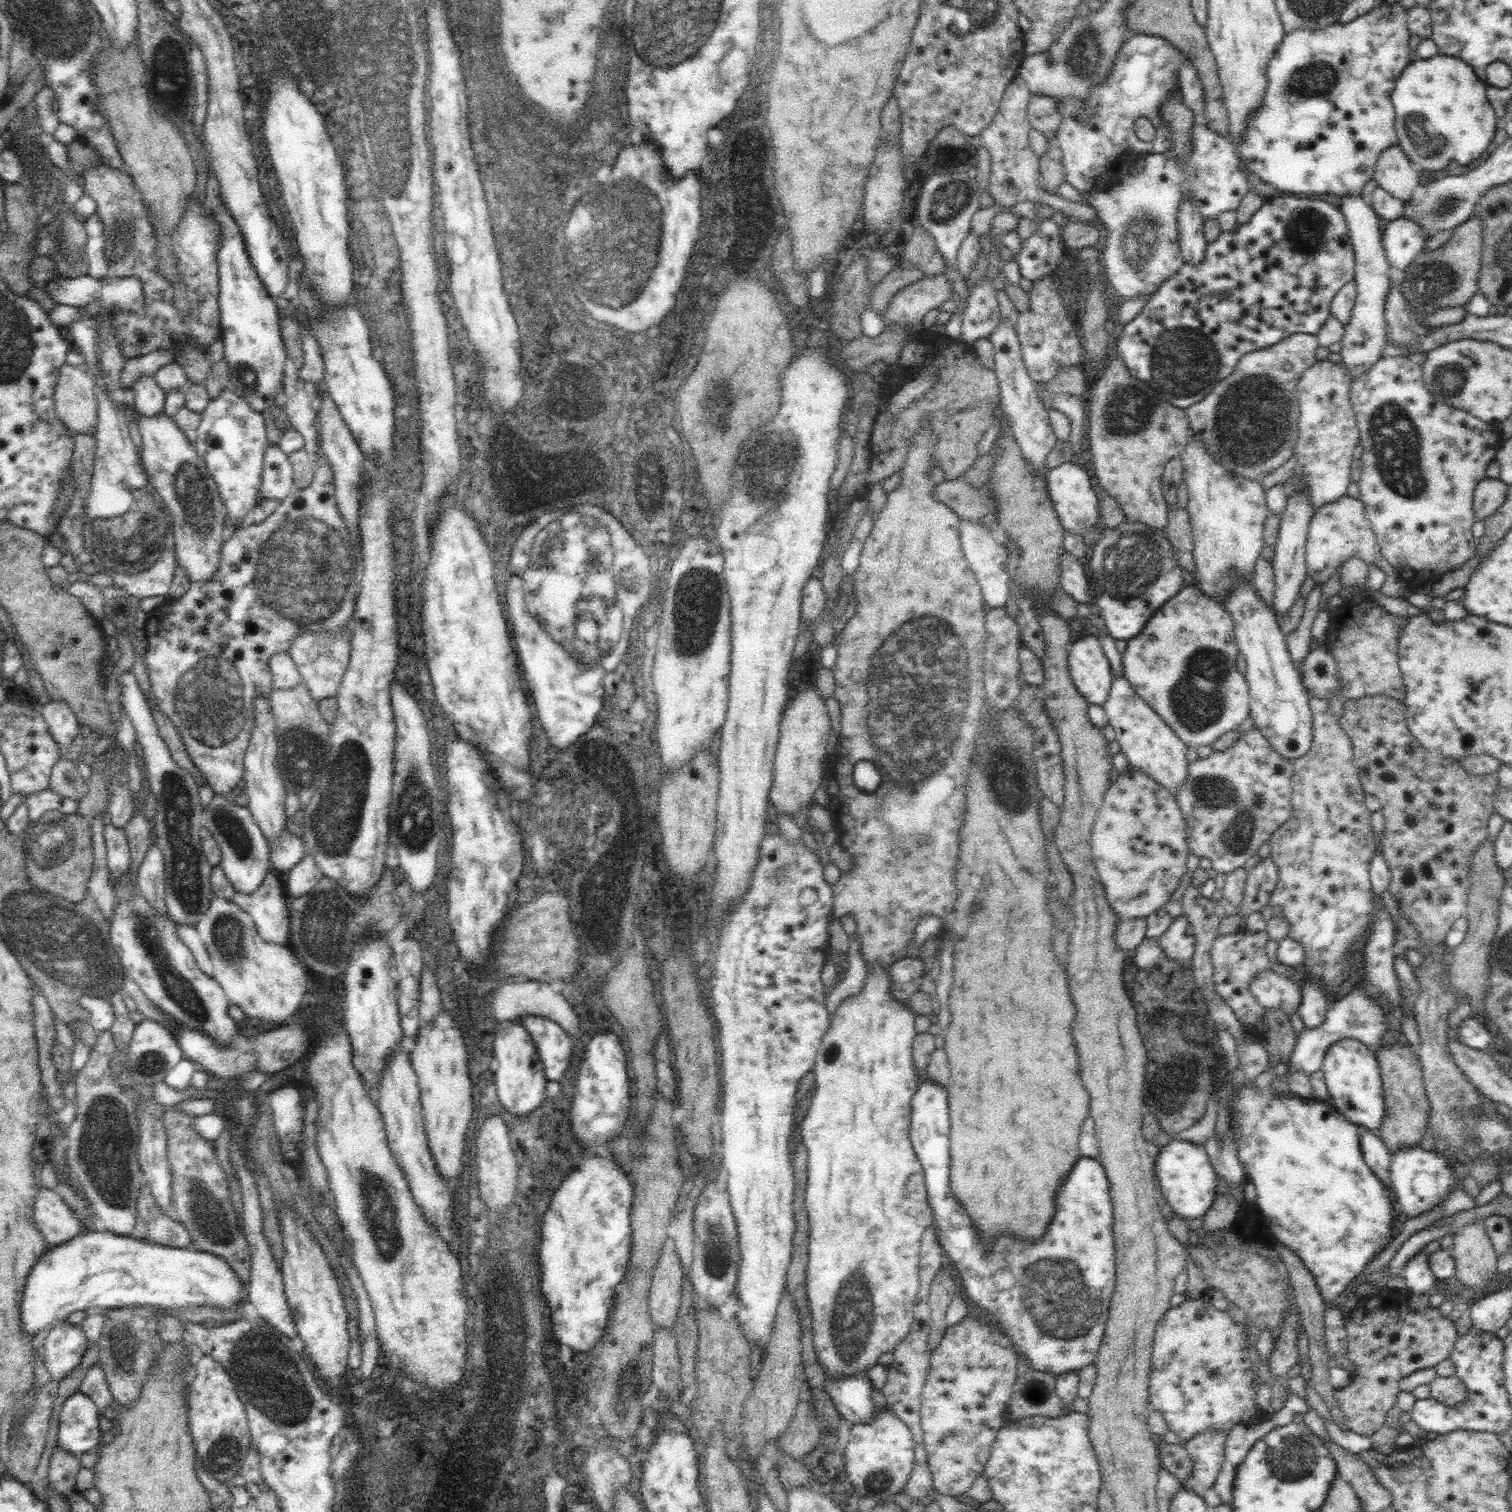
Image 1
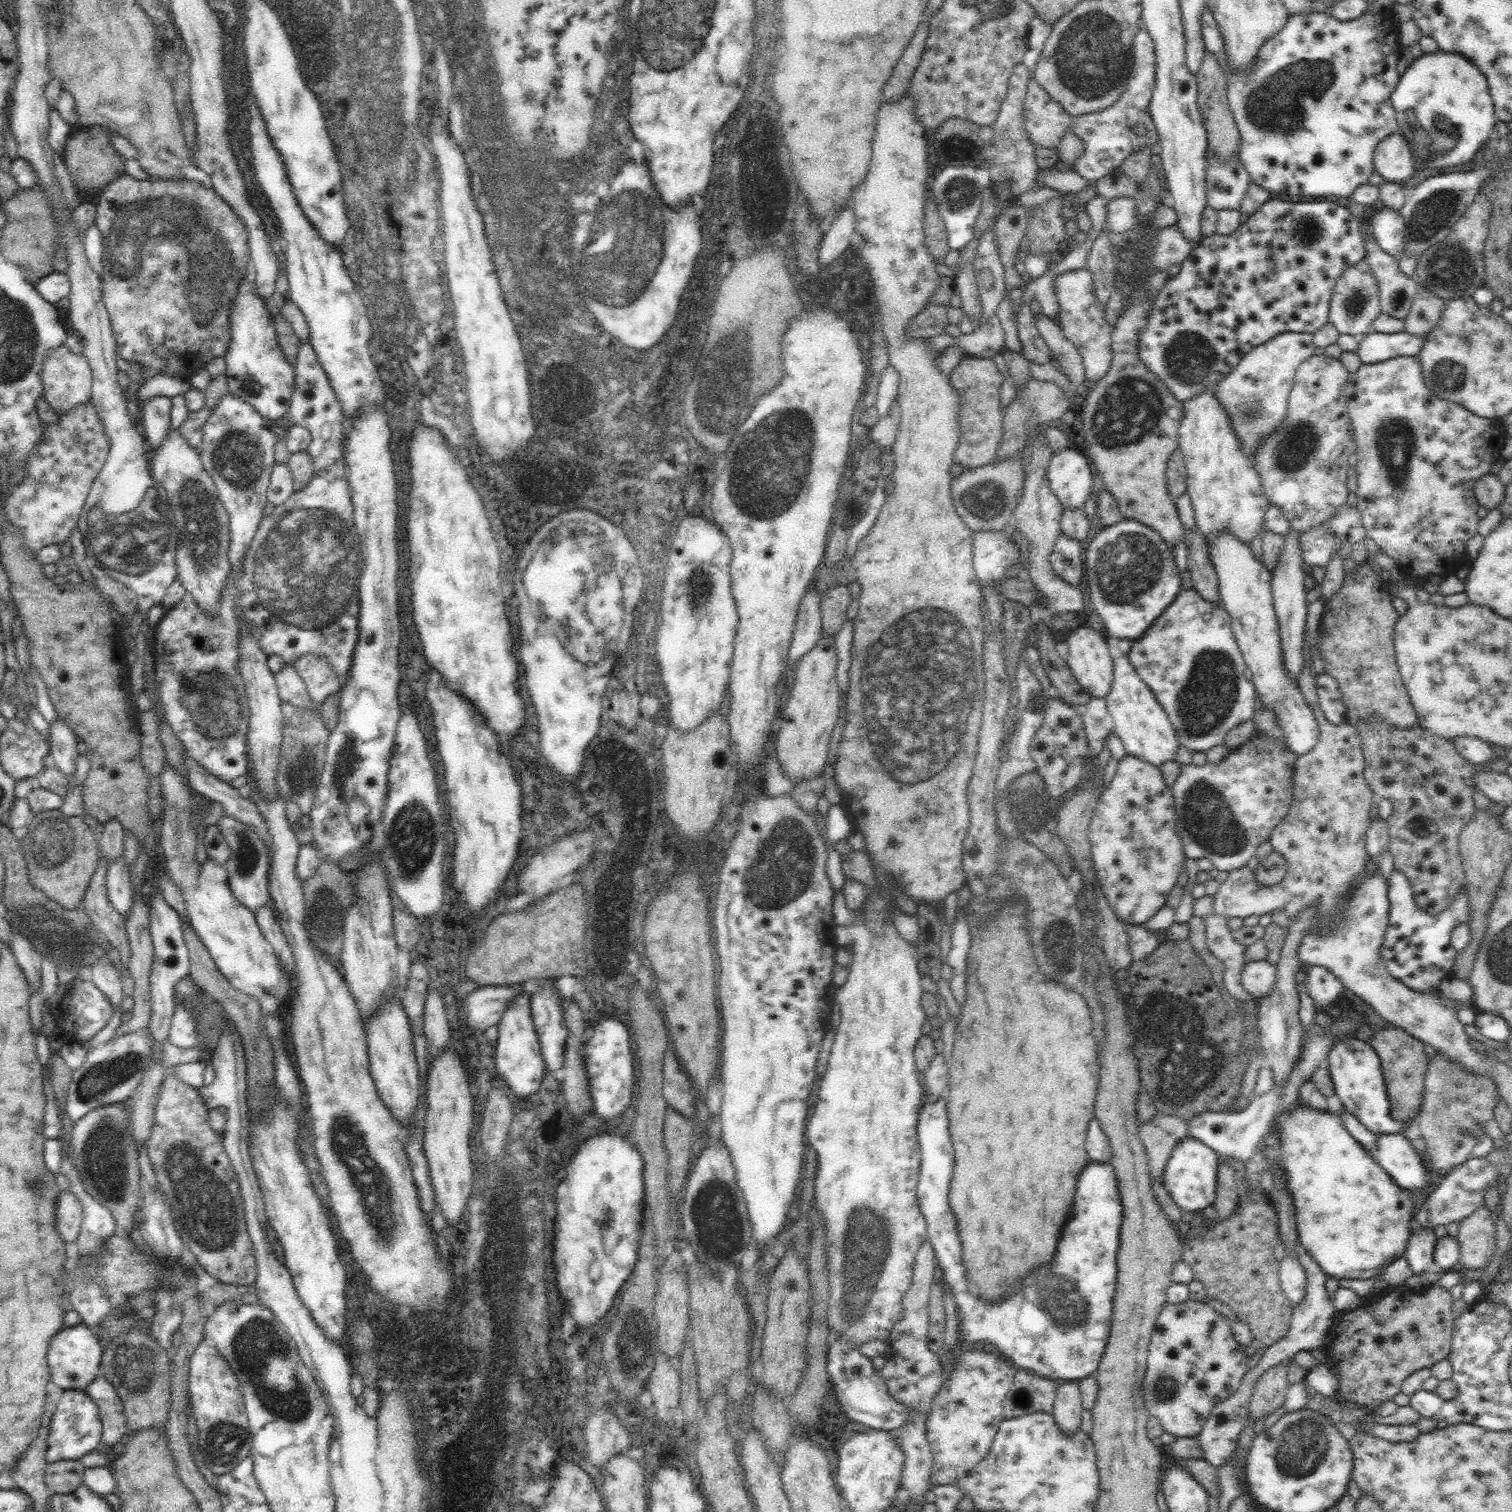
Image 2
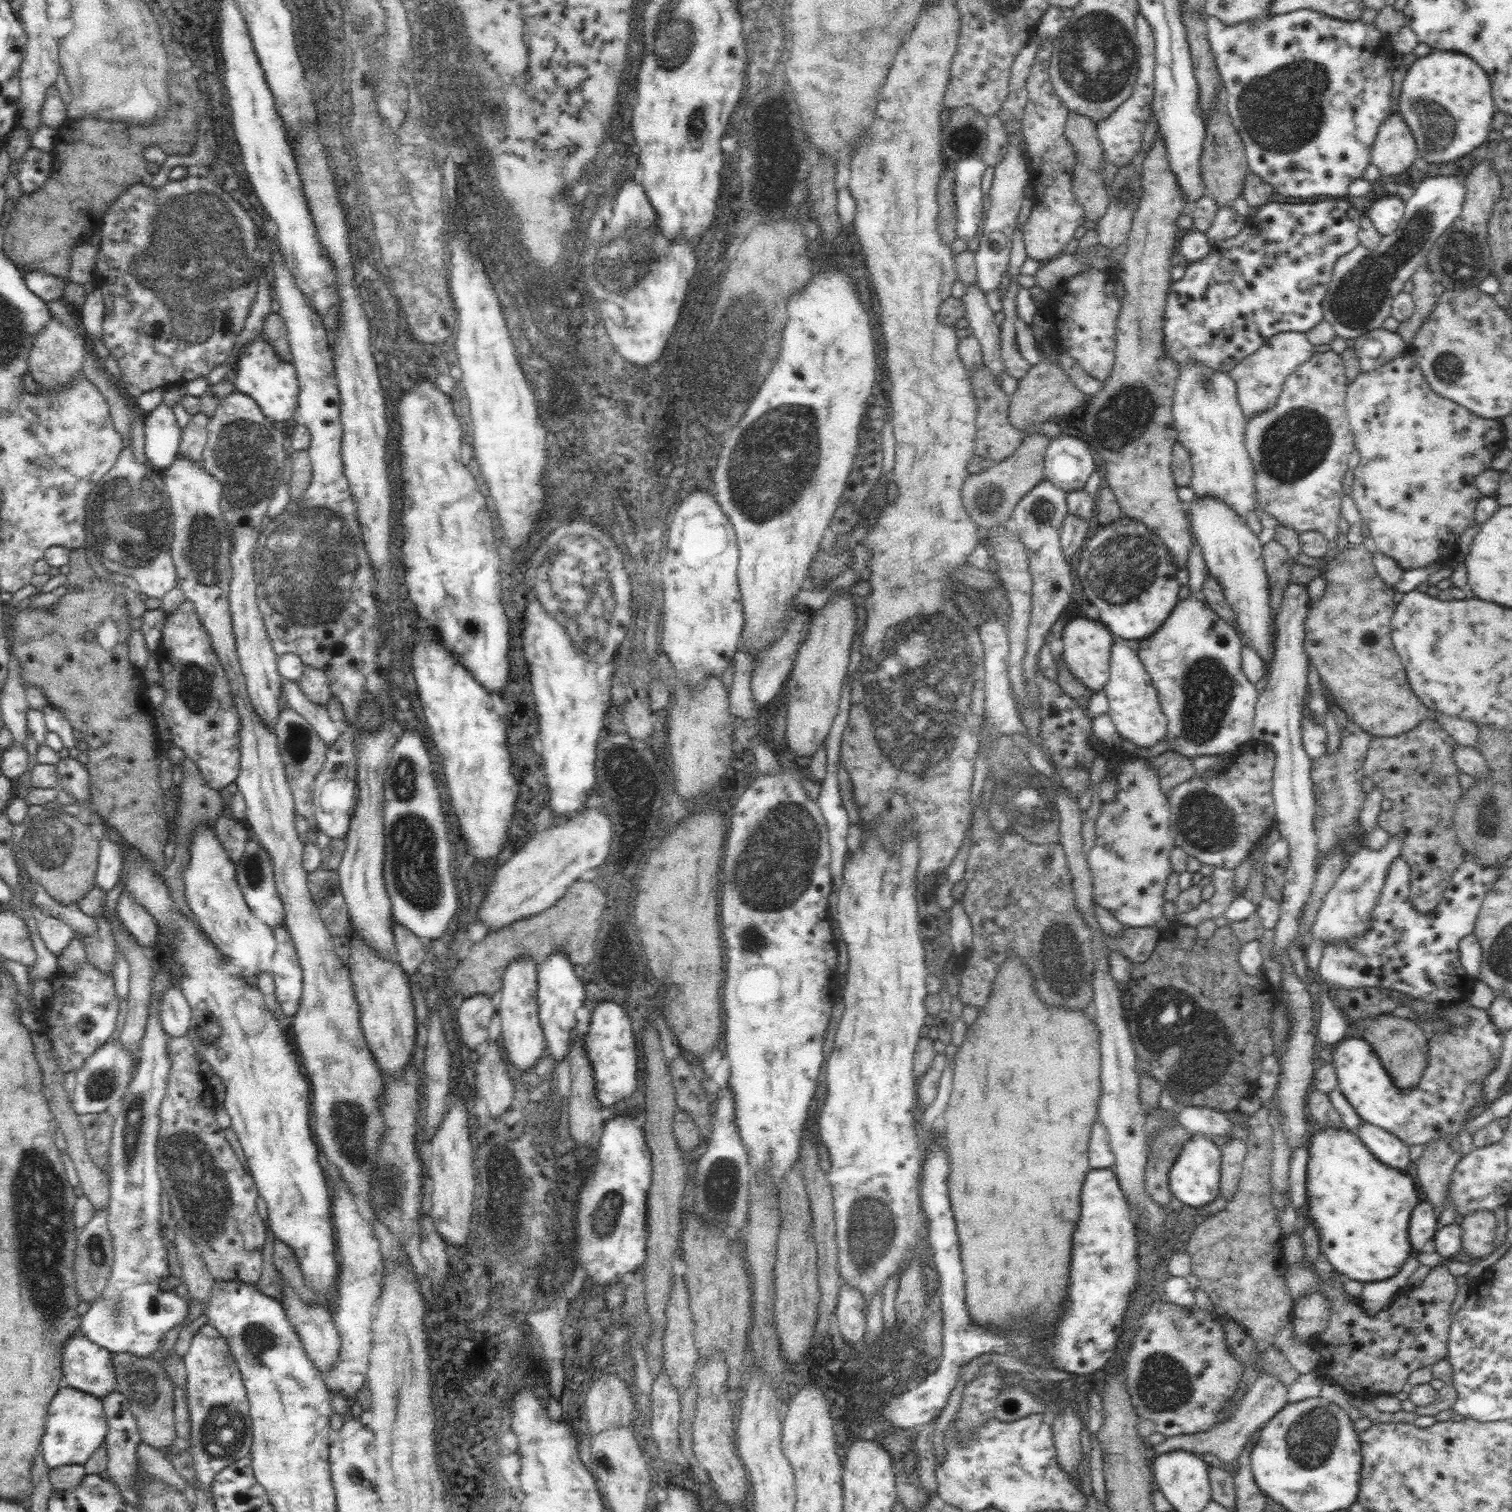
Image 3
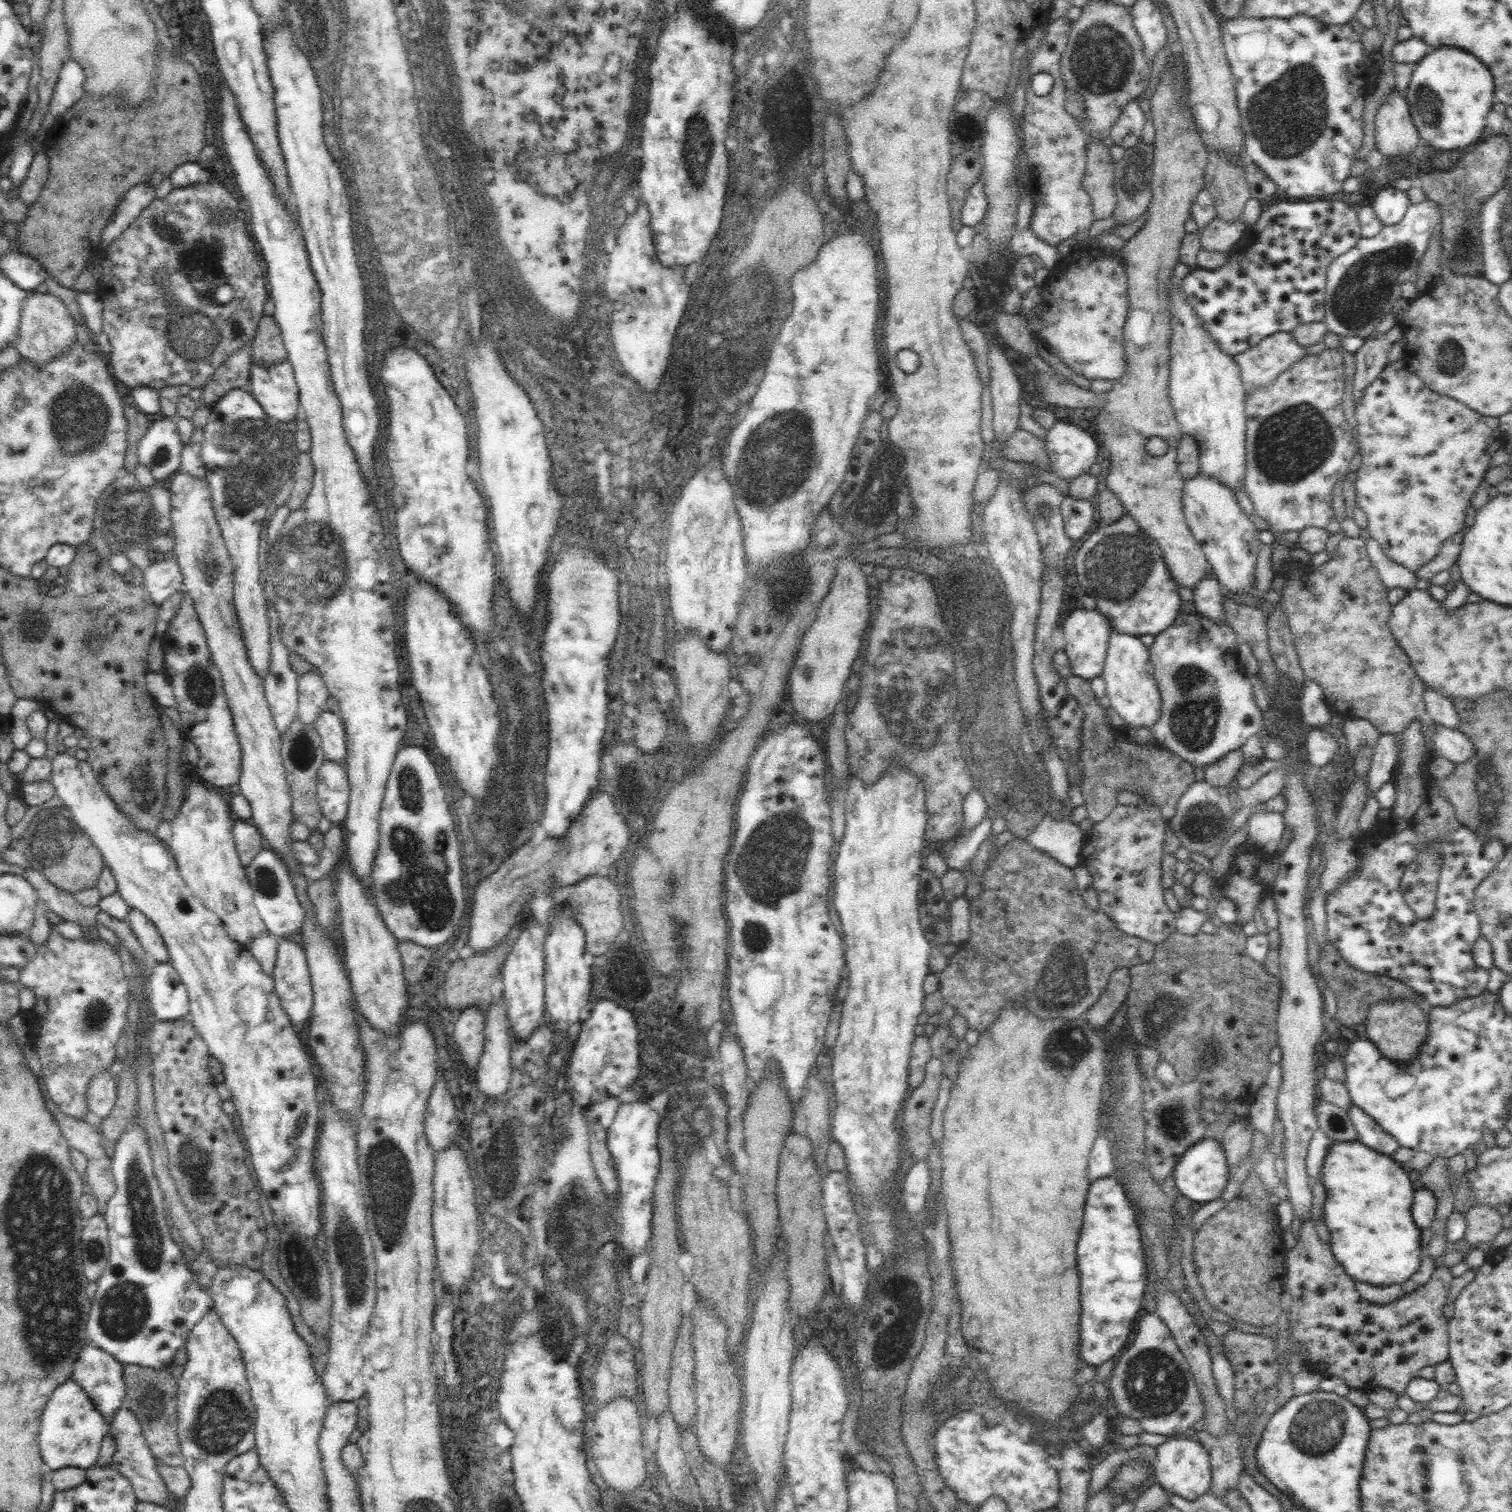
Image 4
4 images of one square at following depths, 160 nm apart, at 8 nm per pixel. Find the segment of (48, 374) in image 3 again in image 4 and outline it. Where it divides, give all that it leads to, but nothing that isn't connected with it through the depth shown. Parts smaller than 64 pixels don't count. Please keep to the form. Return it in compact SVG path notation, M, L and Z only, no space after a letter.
M35 290L27 293L28 296L22 304L19 333L13 347L36 366L45 366L53 358L68 352L75 343L76 322L58 297L50 293L36 293Z

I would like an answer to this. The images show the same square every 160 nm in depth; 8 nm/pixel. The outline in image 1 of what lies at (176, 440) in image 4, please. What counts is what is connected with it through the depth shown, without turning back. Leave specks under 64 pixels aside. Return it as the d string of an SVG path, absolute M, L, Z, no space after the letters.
M154 376L138 378L131 390L135 394L135 409L139 415L151 417L164 411L165 392L158 386Z

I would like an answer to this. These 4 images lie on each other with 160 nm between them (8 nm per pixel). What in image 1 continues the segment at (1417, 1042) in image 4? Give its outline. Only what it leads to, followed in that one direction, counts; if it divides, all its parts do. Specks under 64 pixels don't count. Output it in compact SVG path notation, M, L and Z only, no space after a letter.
M1400 1041L1391 1046L1381 1047L1375 1055L1381 1070L1385 1102L1385 1115L1381 1120L1379 1137L1391 1153L1408 1146L1418 1146L1418 1142L1429 1133L1431 1104L1425 1091L1423 1068L1417 1050Z

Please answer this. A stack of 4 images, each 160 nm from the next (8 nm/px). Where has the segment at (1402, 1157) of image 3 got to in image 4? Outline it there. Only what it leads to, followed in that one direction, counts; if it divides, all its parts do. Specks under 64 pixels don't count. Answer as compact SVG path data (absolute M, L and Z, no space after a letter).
M1353 1104L1347 1113L1357 1130L1358 1141L1391 1157L1400 1148L1399 1142L1359 1106Z

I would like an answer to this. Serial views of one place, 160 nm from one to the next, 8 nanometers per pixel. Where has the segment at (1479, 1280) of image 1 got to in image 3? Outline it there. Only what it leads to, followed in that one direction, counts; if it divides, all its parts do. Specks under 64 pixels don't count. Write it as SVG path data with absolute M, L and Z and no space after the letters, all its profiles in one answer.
M1479 1209L1464 1217L1461 1224L1463 1251L1474 1258L1485 1258L1494 1251L1497 1221L1492 1211Z

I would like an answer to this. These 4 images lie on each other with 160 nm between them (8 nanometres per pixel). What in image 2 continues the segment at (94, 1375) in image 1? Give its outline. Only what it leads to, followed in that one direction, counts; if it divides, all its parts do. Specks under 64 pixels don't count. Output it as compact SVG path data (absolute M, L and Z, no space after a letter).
M99 1374L85 1391L98 1405L101 1418L101 1449L108 1450L117 1442L125 1442L124 1431L127 1418L124 1414L122 1399L111 1382Z

